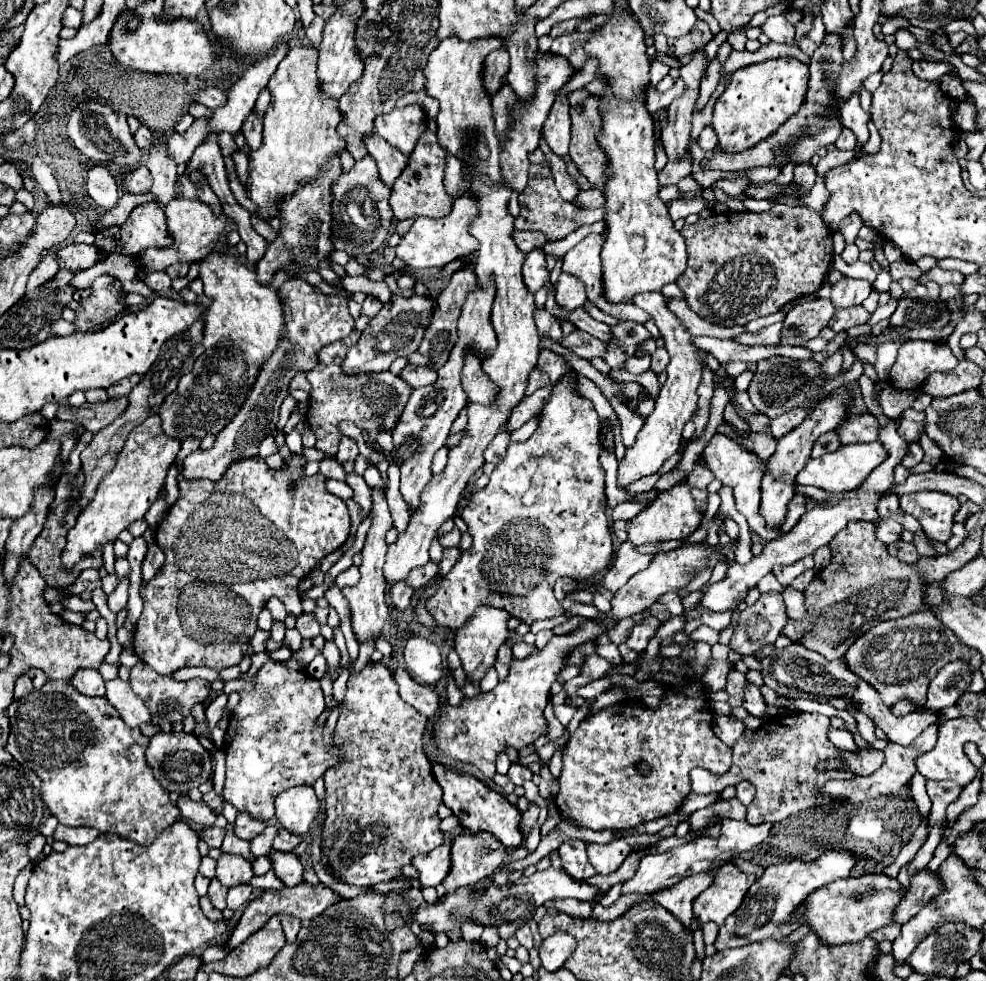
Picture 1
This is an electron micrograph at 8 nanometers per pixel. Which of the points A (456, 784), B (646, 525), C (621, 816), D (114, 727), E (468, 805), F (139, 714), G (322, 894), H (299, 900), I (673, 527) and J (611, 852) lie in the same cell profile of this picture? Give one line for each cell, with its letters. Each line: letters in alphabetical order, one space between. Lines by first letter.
A E
B I
C
D
F
G H
J

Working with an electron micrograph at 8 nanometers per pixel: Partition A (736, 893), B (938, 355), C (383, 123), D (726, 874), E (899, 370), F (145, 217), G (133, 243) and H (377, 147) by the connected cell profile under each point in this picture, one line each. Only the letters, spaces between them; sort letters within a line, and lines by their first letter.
A D
B E
C
F G
H

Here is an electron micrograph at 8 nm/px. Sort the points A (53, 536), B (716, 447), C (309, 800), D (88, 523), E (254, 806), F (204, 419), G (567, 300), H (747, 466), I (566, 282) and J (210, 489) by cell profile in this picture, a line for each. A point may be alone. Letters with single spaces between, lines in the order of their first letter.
A
B H
C
D
E
F
G I
J

